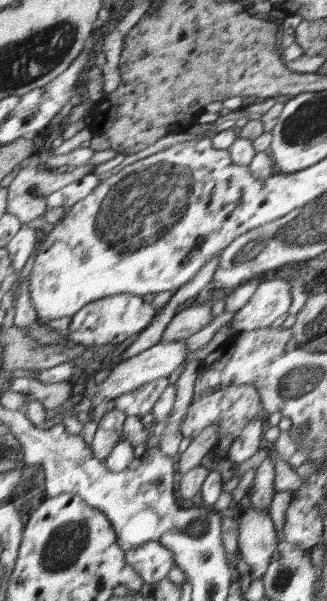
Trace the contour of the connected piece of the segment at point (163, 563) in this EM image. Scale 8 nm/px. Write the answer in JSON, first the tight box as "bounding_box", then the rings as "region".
{"bounding_box":[126,541,175,585],"region":[[[155,541],[126,550],[126,561],[151,585],[168,577],[175,562],[173,552]]]}

